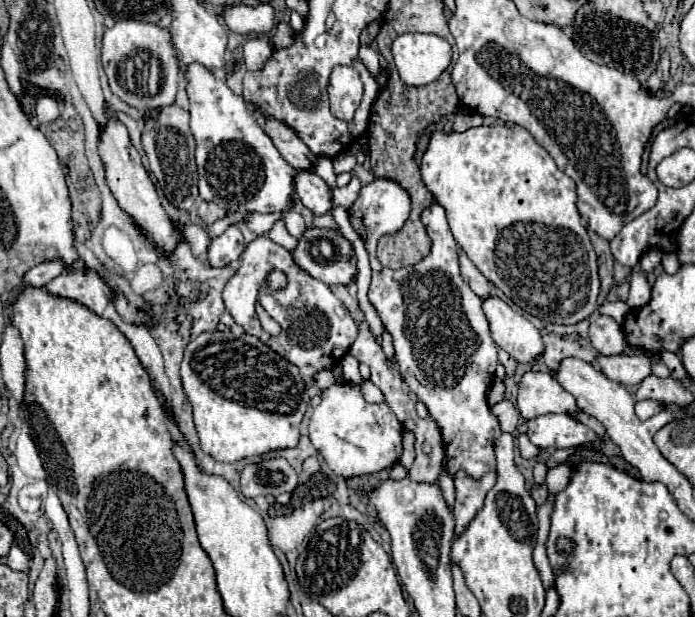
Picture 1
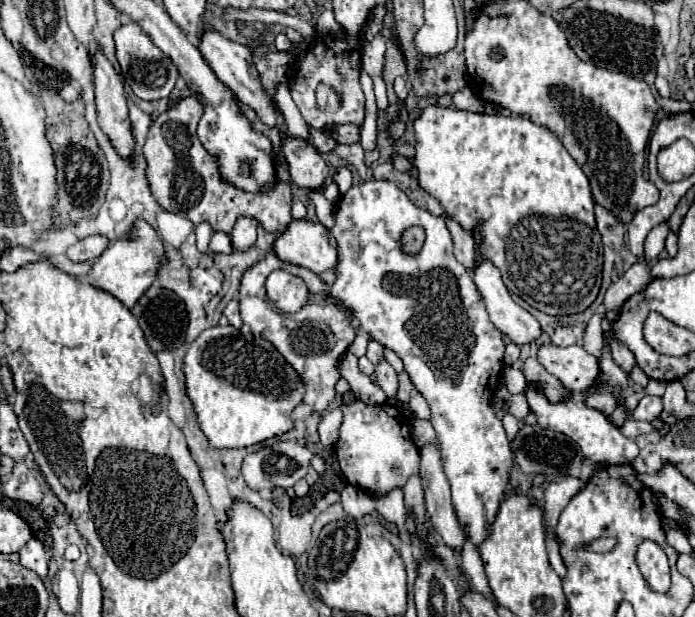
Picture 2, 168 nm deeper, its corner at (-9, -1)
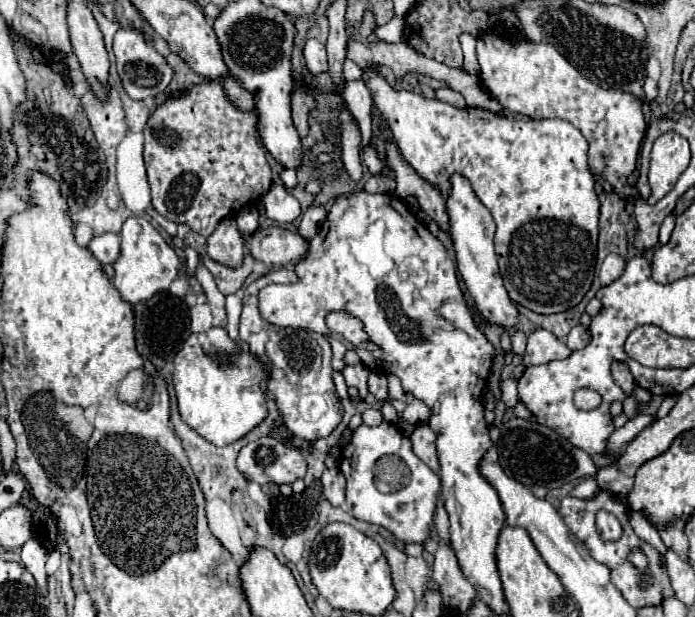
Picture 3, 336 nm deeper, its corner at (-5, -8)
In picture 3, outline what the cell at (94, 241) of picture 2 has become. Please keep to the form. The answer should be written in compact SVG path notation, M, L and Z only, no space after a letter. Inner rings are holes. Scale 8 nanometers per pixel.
M103 233L99 237L93 237L87 249L99 263L113 263L119 257L119 235Z

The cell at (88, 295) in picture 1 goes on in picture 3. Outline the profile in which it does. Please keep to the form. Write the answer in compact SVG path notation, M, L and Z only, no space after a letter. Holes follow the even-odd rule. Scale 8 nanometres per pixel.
M129 217L123 223L119 237L121 237L121 255L113 263L115 275L111 277L111 283L119 291L123 301L135 305L159 291L165 291L169 283L175 277L179 277L181 273L179 257L145 217Z

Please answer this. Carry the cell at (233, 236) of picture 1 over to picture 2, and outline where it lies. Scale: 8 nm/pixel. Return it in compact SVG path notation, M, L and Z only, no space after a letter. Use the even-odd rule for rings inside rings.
M241 216L241 218L235 222L235 228L233 228L233 232L231 232L233 248L235 248L235 250L247 250L249 246L255 244L255 238L257 238L257 220L255 220L255 218Z

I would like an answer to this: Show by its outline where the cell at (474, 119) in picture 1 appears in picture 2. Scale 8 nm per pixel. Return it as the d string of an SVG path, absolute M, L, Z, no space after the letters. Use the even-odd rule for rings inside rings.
M463 88L459 92L453 94L453 104L459 110L469 110L469 112L483 112L483 104L481 100L475 96L475 92L471 92L471 88Z

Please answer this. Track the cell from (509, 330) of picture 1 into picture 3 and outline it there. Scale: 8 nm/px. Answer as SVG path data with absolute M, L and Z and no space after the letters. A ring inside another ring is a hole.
M451 177L453 193L447 199L447 213L451 219L451 239L457 255L457 269L467 285L467 291L471 293L481 317L487 323L501 325L503 329L513 329L519 321L517 307L509 301L509 295L503 287L499 269L497 269L497 255L493 249L493 235L495 235L495 221L491 213L485 209L485 205L475 197L471 183L461 177Z

